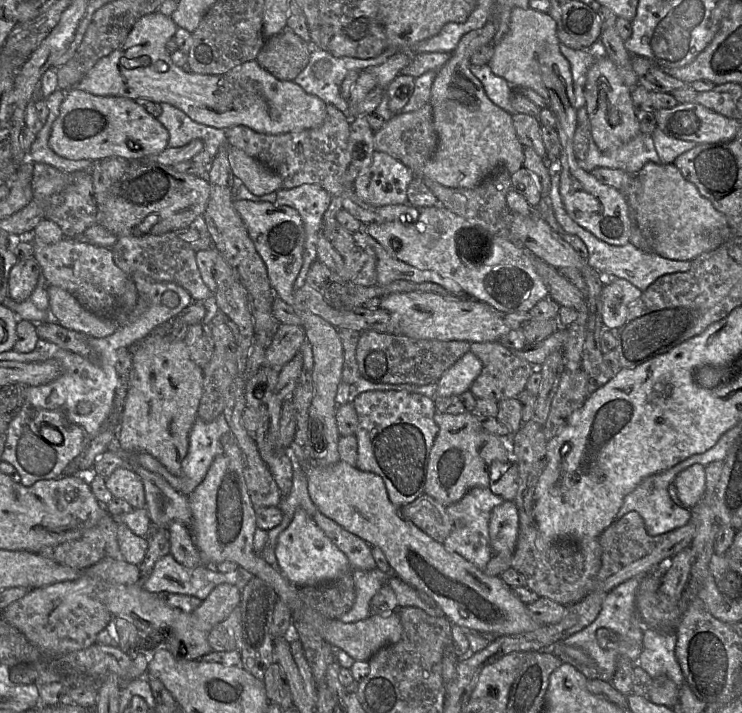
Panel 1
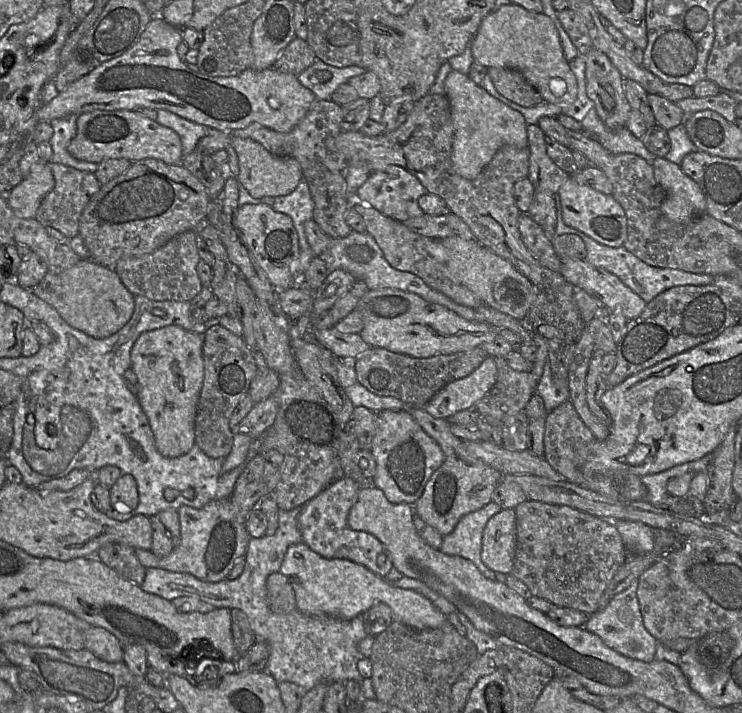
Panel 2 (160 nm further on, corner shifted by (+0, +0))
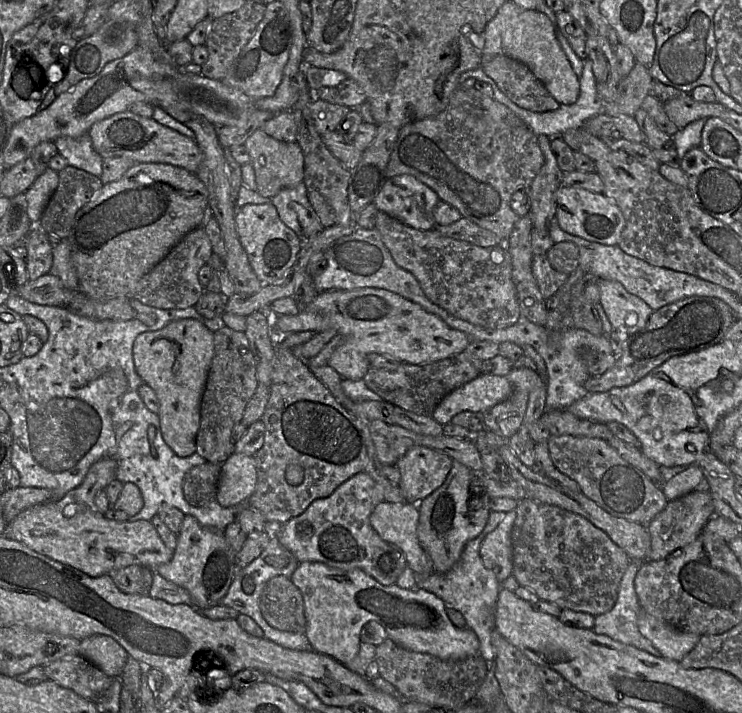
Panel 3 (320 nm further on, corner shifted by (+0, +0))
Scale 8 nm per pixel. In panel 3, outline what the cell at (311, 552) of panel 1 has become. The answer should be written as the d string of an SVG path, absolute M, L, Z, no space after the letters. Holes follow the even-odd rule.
M319 562L299 563L290 580L303 597L307 623L305 635L311 647L315 652L330 656L343 665L347 665L357 656L361 644L361 630L370 621L381 624L393 642L414 652L431 654L445 660L461 660L480 654L476 633L470 628L456 627L448 616L444 601L430 591L412 591L395 584L383 586L361 569L343 570Z

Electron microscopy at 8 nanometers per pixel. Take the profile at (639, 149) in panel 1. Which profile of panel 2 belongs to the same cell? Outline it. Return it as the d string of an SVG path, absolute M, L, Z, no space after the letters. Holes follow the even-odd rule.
M595 108L587 113L581 123L584 130L590 133L591 138L613 154L632 153L648 162L656 158L626 127L608 128L599 118Z

